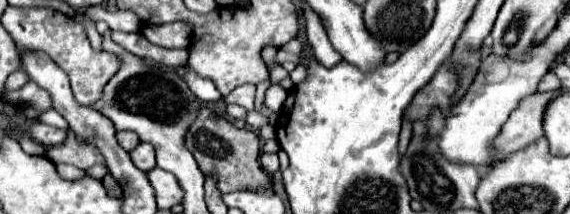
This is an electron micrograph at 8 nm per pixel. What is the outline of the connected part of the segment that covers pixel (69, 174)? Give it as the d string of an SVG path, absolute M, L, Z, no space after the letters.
M57 164L56 169L58 174L66 180L77 180L86 175L86 172L71 164Z

